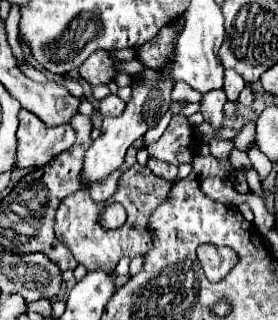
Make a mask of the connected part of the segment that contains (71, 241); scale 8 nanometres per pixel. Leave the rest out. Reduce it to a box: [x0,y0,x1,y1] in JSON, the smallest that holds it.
[55,164,173,274]

